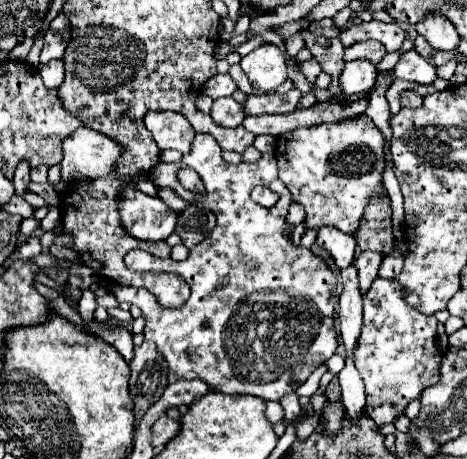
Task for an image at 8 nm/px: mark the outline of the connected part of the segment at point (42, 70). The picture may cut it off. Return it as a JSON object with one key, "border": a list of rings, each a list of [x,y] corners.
{"border":[[[51,60],[47,64],[39,66],[39,74],[43,76],[43,82],[47,88],[59,88],[63,82],[63,62],[61,60]]]}

